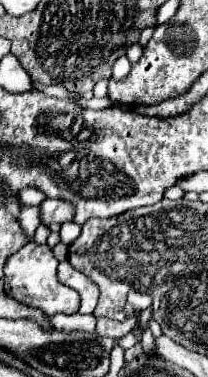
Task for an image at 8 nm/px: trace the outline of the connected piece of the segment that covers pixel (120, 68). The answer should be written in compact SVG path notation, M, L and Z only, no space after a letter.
M120 56L118 60L116 60L116 64L114 64L114 74L112 74L112 78L114 80L124 80L128 74L130 74L130 62L128 62L128 58L126 56Z

